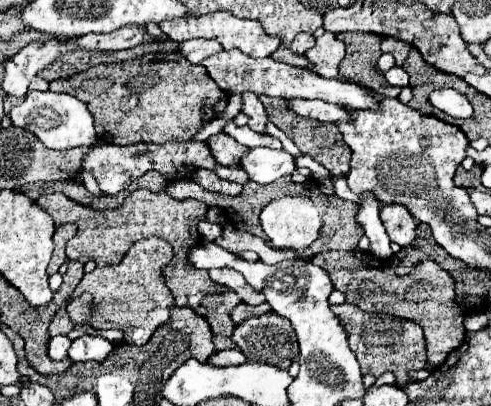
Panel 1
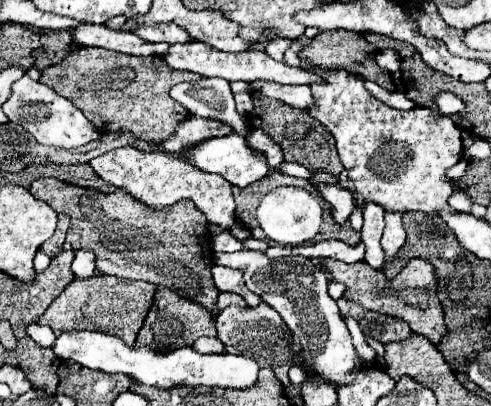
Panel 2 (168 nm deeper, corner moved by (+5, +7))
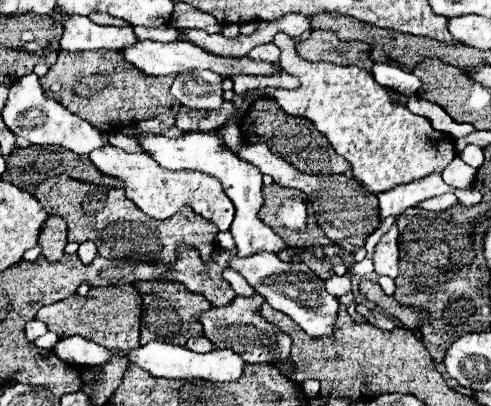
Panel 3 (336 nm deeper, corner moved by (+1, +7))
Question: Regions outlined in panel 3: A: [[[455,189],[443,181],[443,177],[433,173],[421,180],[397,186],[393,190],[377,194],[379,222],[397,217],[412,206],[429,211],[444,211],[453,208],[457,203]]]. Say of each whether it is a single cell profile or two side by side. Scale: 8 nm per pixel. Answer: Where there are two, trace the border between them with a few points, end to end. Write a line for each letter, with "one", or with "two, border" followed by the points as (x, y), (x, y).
A: two, border (453, 193), (447, 192), (429, 197), (424, 199), (419, 205)

